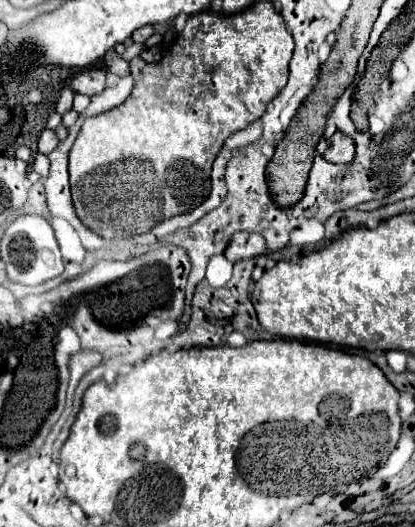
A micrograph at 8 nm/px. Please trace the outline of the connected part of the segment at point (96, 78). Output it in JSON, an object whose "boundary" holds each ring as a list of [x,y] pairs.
{"boundary":[[[104,68],[82,70],[72,80],[72,90],[80,92],[80,94],[88,94],[88,96],[102,92],[104,86],[106,86],[106,70]]]}

